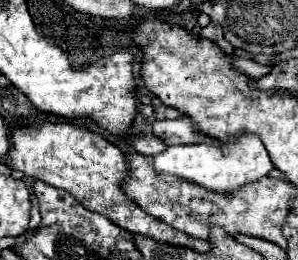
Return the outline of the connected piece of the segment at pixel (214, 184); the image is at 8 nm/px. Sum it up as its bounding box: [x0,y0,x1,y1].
[154,136,274,194]

